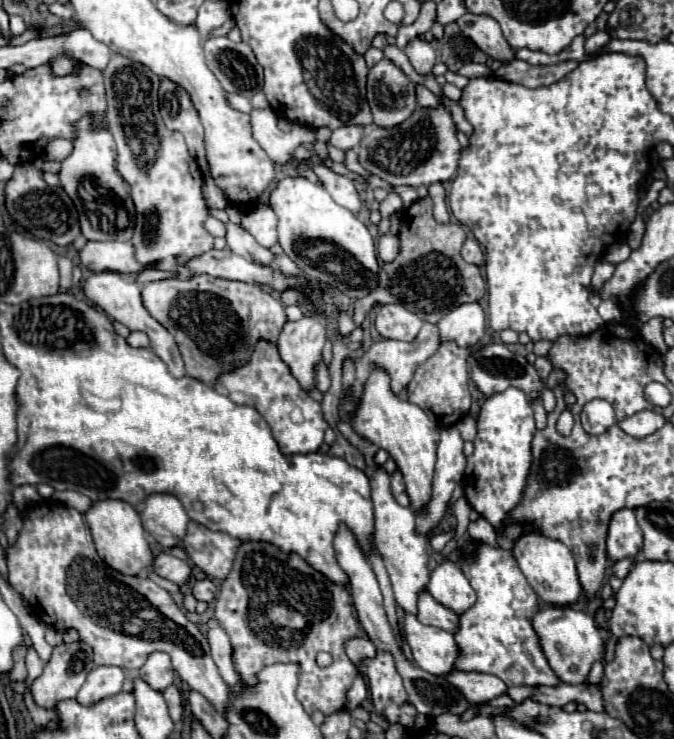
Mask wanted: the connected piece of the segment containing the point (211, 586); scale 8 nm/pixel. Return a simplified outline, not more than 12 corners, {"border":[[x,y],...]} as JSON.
{"border":[[202,579],[194,585],[198,601],[216,597],[216,583]]}

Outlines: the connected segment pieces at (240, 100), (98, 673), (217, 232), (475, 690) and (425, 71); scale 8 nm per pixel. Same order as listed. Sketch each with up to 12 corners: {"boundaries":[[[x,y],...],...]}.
{"boundaries":[[[228,95],[234,109],[250,113],[250,101],[242,95]],[[94,667],[76,701],[90,707],[120,693],[124,669]],[[212,217],[204,221],[206,231],[212,237],[224,237],[226,225],[222,221],[212,221]],[[452,671],[446,677],[470,703],[506,693],[496,675]],[[414,39],[406,45],[412,67],[430,75],[436,53],[428,41]]]}

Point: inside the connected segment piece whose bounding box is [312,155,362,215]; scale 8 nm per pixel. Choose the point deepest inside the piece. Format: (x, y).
(341, 189)

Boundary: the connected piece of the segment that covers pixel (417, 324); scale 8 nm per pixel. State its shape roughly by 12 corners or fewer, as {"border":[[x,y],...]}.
{"border":[[382,305],[384,339],[414,341],[424,321],[402,305]]}

